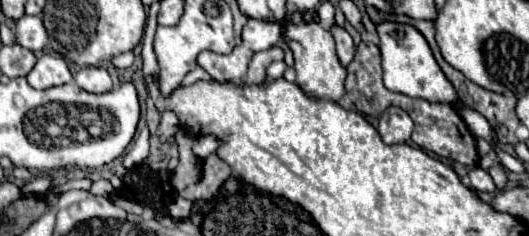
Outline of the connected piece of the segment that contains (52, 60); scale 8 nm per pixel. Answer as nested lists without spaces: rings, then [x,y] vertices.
[[[44,54],[42,58],[38,58],[36,66],[26,76],[26,80],[32,88],[46,90],[46,88],[54,88],[54,86],[72,82],[72,74],[68,72],[68,64],[62,56]]]

